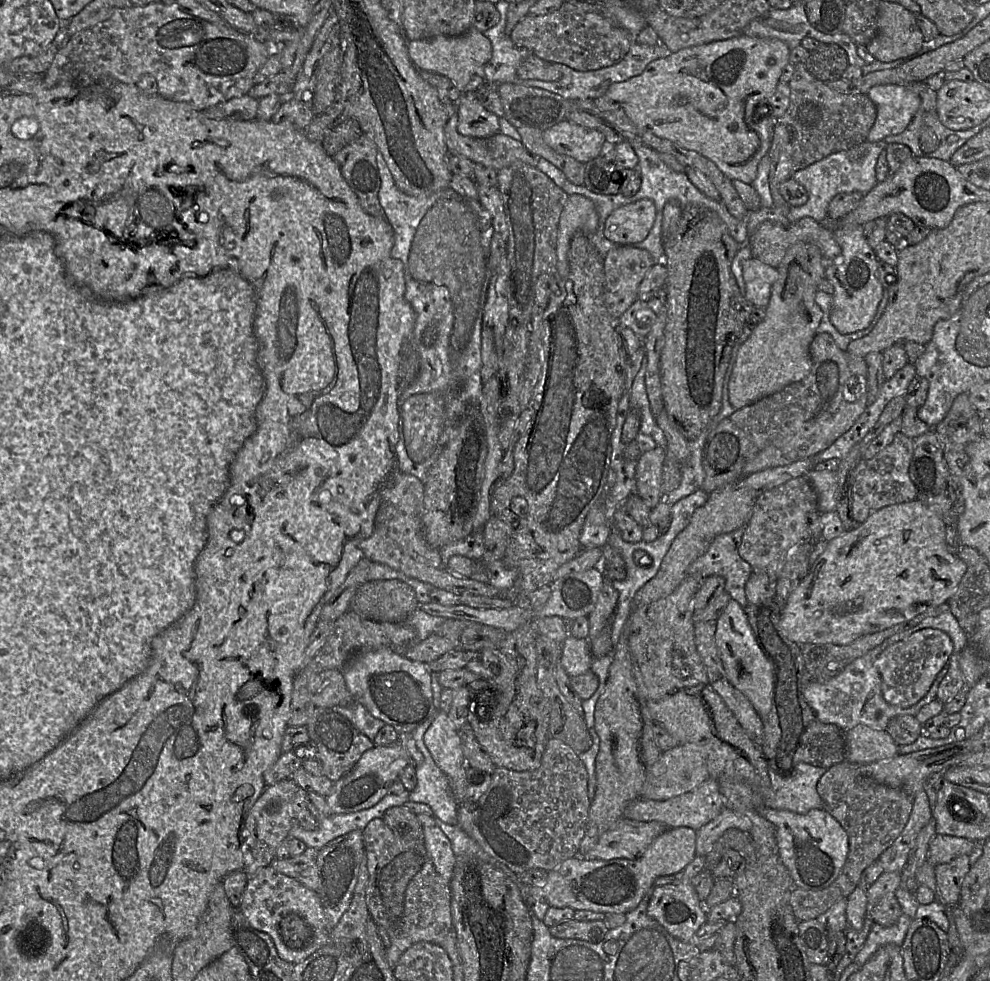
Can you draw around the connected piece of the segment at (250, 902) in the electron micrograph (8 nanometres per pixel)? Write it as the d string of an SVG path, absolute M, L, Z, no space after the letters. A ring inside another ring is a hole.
M271 865L249 878L239 909L252 927L271 937L280 958L289 963L298 964L304 961L329 942L331 929L318 893L305 887L298 879L276 871Z

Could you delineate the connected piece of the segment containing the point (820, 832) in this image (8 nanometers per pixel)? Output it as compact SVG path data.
M764 806L761 814L775 827L779 855L795 888L817 891L827 888L835 881L849 853L847 832L837 820L822 808L798 814Z

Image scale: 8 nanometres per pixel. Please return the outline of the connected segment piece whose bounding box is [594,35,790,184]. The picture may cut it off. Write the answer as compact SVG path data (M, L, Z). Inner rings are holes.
M740 35L723 41L714 41L699 46L692 46L672 53L665 58L660 58L651 62L645 68L642 74L636 77L632 77L626 81L612 84L604 95L594 99L594 101L596 106L600 110L618 111L623 113L640 130L646 130L660 138L670 140L685 149L701 154L702 156L715 163L720 171L730 180L739 180L746 184L752 184L752 182L756 179L758 173L758 165L761 159L769 152L772 143L774 127L776 124L776 122L770 117L770 115L767 115L767 118L765 118L765 116L759 117L759 113L766 111L766 106L762 105L764 103L766 104L766 102L769 101L769 98L772 97L772 95L775 93L782 70L788 63L790 63L789 56L790 47L781 40L771 38L758 38L745 35ZM758 105L759 111L757 112L757 118L764 119L755 122L754 113L756 112Z

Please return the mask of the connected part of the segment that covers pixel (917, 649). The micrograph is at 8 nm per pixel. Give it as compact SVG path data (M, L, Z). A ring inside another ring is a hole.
M924 628L890 645L875 661L882 680L884 699L889 704L902 708L914 705L928 693L937 674L953 653L954 645L949 635L935 628Z

